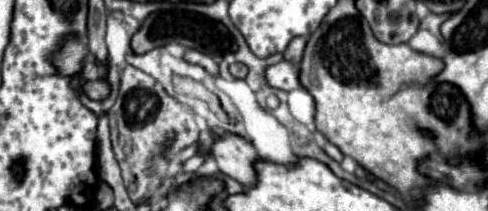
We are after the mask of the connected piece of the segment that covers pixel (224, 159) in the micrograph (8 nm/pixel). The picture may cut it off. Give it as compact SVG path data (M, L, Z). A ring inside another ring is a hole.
M228 134L226 138L216 140L210 152L214 154L222 174L238 180L244 188L256 186L254 164L260 160L260 156L248 140Z

